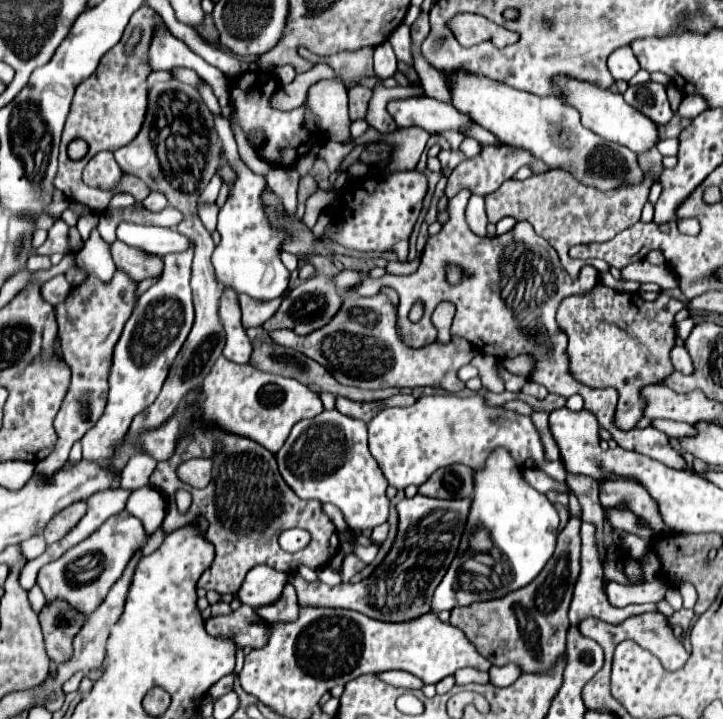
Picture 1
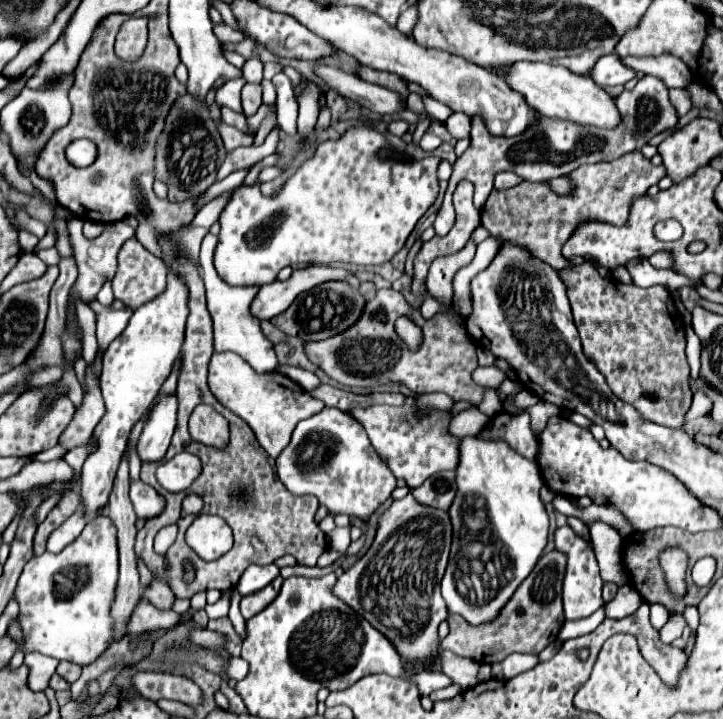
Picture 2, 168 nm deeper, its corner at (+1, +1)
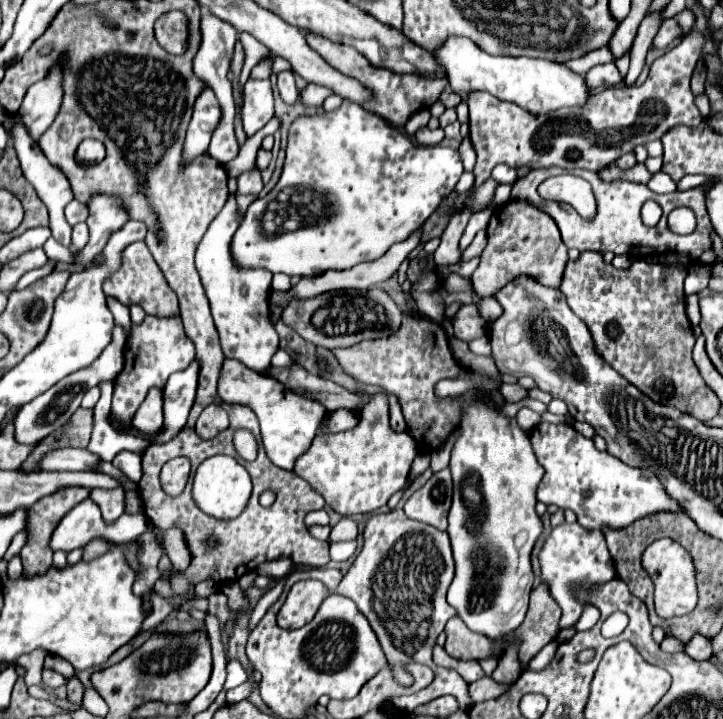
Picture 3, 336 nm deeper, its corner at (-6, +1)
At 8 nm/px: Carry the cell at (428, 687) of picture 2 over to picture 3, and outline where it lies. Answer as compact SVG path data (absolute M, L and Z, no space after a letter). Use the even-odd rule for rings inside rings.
M484 676L480 682L474 682L468 686L470 698L474 702L482 702L482 700L490 700L490 698L498 698L500 694L504 694L508 690L508 684L498 684L492 678Z

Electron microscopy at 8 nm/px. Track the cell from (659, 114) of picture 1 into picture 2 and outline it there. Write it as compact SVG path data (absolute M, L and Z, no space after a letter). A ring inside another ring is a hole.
M643 76L635 84L635 88L623 90L615 98L615 104L617 104L617 110L621 112L621 124L613 130L589 128L589 126L577 128L575 124L573 124L573 128L565 128L563 120L537 116L535 122L523 134L505 138L505 136L493 136L487 130L485 120L481 116L473 116L471 118L471 146L453 164L453 176L449 180L449 188L445 192L443 206L437 212L437 218L433 224L437 236L447 236L447 232L455 224L455 210L453 210L451 198L453 198L453 192L455 192L459 180L469 180L475 186L473 204L477 206L477 210L481 210L487 196L493 190L493 176L501 170L511 170L527 182L545 182L549 178L565 176L583 164L609 162L609 160L621 158L627 152L641 150L649 142L649 138L653 138L655 134L659 134L667 128L673 128L679 122L679 114L673 108L669 94L667 94L667 86L655 76Z

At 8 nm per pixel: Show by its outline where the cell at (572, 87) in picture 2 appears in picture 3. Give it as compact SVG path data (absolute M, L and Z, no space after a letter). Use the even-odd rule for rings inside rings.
M450 36L438 50L434 50L434 54L440 58L440 64L444 64L450 88L460 96L468 96L468 92L474 90L486 90L498 100L514 102L532 114L548 114L558 108L586 106L592 96L590 86L580 74L554 60L490 56L472 40L460 36Z

